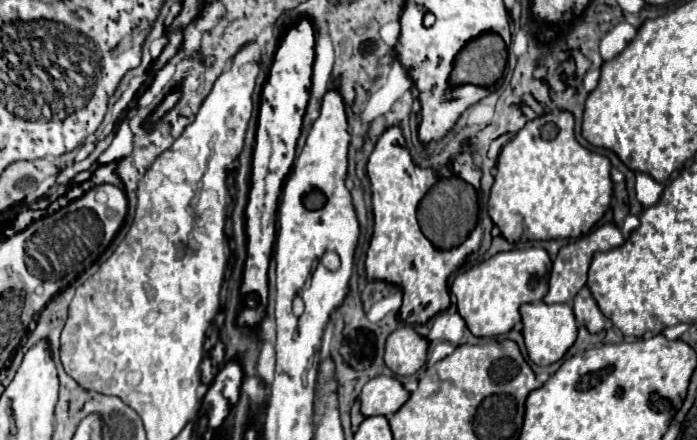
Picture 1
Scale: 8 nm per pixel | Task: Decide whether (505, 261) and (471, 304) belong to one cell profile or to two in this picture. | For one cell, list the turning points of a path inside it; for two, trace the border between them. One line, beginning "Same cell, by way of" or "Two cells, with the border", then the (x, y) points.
Same cell, by way of (495, 264), (475, 297)

